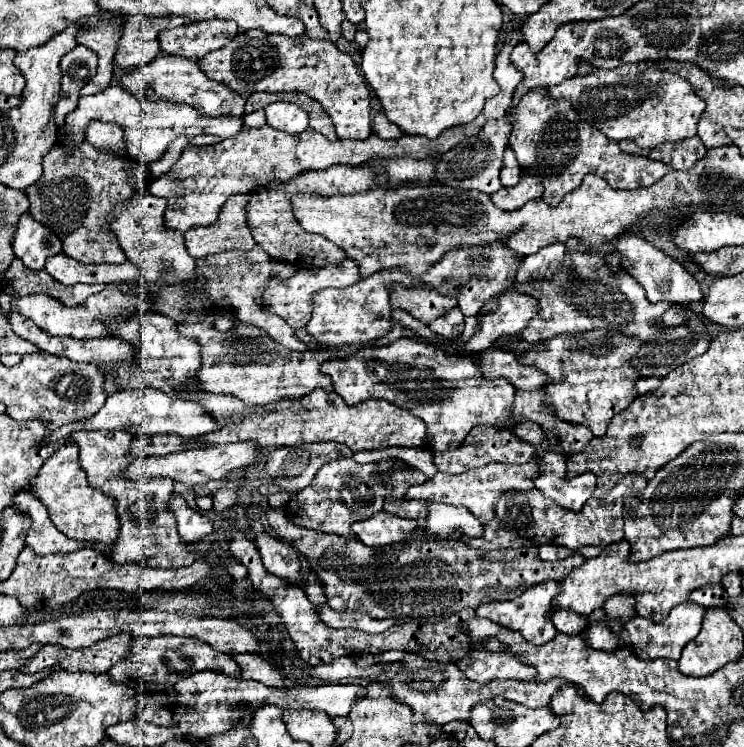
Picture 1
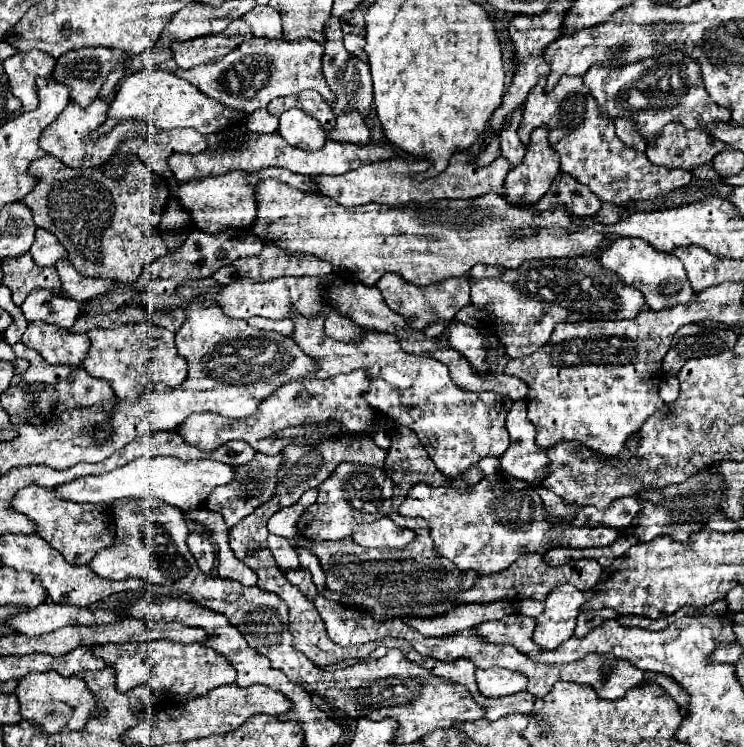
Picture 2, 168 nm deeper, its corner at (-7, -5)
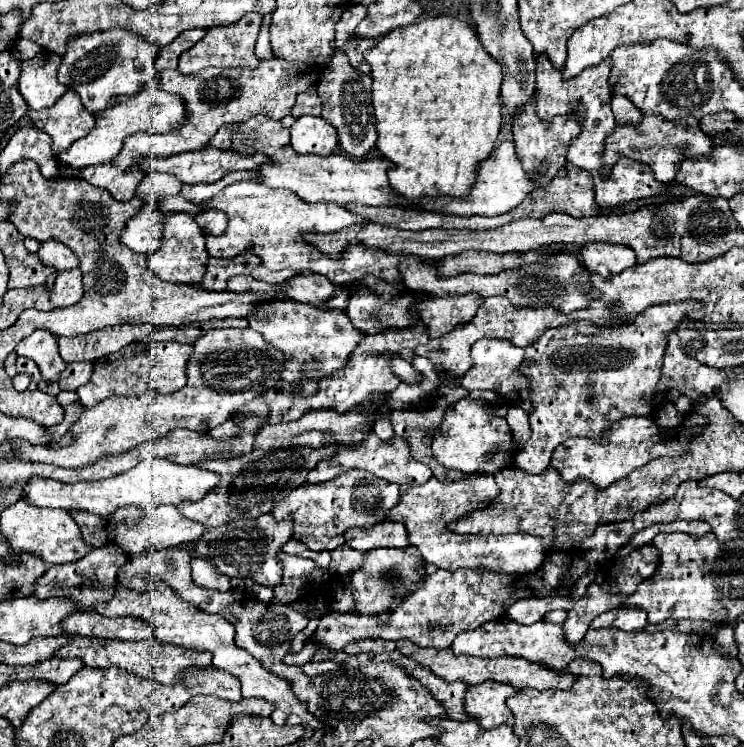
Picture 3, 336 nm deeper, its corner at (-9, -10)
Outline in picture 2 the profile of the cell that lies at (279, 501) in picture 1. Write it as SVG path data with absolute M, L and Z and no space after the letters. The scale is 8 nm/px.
M316 489L306 491L298 503L294 503L292 507L286 507L282 511L278 511L274 517L270 517L268 521L268 531L286 539L294 539L296 537L296 523L300 519L300 515L306 511L308 505L312 505L316 501Z

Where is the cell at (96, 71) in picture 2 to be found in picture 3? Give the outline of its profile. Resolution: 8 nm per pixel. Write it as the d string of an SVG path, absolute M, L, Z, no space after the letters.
M106 30L88 36L76 36L68 42L68 52L58 68L58 80L68 90L74 90L88 112L100 112L106 108L112 96L136 94L156 74L154 58L156 46L148 46L144 38L132 38L124 30Z

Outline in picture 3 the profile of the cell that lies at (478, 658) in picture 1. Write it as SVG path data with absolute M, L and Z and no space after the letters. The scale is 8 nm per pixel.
M480 682L470 686L466 692L466 710L472 716L478 716L478 724L484 728L500 726L512 720L512 712L506 706L506 700L516 694L514 686L502 682Z

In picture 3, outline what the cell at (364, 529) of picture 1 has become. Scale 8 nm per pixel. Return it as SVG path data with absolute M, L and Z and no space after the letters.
M380 522L372 528L352 528L344 534L346 544L360 552L370 552L374 548L406 548L408 532L400 522Z

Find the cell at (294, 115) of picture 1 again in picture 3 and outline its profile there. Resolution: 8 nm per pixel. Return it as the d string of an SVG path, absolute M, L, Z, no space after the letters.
M300 116L292 126L292 148L300 154L330 156L338 144L338 136L332 124L320 116Z

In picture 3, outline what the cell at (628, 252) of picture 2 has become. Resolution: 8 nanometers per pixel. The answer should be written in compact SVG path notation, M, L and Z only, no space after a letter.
M592 242L582 248L584 266L590 272L600 274L602 278L612 278L612 274L620 274L632 264L638 264L636 252L628 246L620 244L606 244L606 242Z

